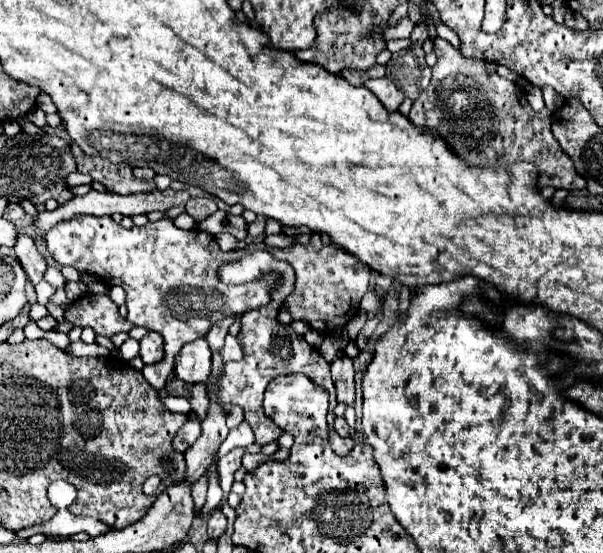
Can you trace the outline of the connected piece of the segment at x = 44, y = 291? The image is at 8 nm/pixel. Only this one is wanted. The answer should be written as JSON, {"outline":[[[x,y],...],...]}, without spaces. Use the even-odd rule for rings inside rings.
{"outline":[[[42,280],[39,284],[35,286],[35,291],[37,294],[38,303],[46,306],[50,296],[52,296],[56,292],[56,288]]]}

